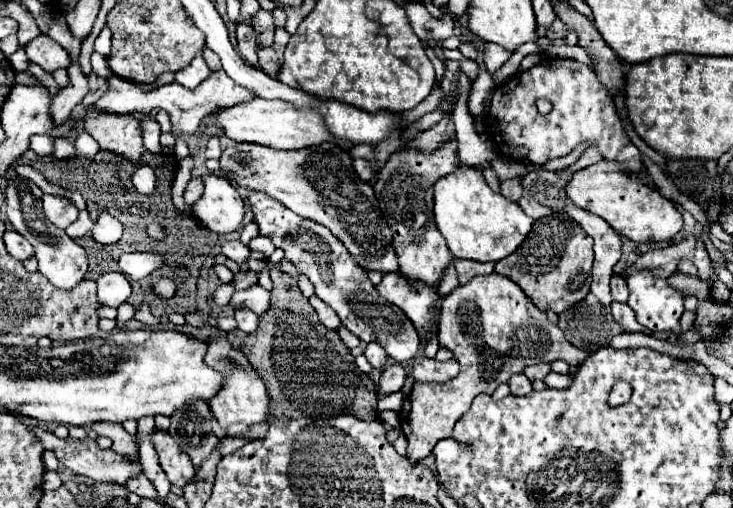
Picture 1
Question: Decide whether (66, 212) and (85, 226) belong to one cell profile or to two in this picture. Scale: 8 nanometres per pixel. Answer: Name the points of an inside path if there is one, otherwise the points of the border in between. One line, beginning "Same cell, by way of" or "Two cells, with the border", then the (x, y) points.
Two cells, with the border (67, 229), (73, 222), (75, 222), (75, 220), (77, 220), (80, 212)

